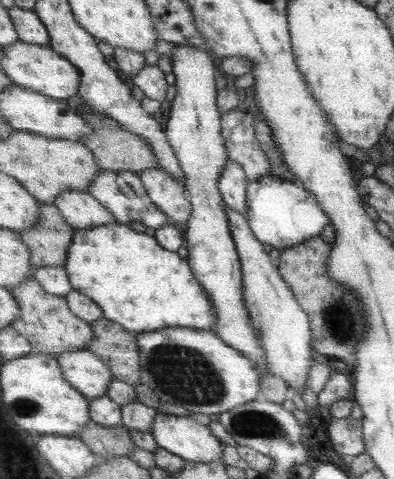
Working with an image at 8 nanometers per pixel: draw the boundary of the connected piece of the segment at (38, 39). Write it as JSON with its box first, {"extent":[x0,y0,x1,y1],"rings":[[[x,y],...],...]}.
{"extent":[10,5,50,45],"rings":[[[15,5],[10,8],[10,14],[22,42],[50,45],[49,31],[34,10],[26,10]]]}

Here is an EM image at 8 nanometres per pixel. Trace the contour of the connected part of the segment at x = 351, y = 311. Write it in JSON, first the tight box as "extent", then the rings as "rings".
{"extent":[280,236,368,367],"rings":[[[317,236],[300,245],[281,251],[280,273],[285,282],[292,287],[297,302],[304,307],[312,321],[312,347],[316,352],[331,359],[338,359],[353,367],[356,366],[356,348],[364,337],[368,322],[356,294],[345,286],[332,280],[328,273],[332,243]]]}

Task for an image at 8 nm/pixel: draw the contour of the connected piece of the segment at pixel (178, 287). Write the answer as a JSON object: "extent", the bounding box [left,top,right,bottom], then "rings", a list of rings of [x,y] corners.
{"extent":[65,223,216,333],"rings":[[[113,223],[75,230],[65,267],[73,288],[92,298],[103,309],[105,318],[119,323],[131,333],[152,333],[173,327],[209,331],[216,325],[215,306],[196,279],[188,259],[163,248],[154,235],[136,232],[129,225]]]}

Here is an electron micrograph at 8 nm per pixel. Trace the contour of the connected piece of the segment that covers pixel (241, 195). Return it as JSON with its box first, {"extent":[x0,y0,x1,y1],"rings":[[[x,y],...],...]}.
{"extent":[220,158,248,216],"rings":[[[229,158],[220,178],[220,191],[226,204],[245,216],[248,209],[248,184],[248,176],[243,166]]]}

